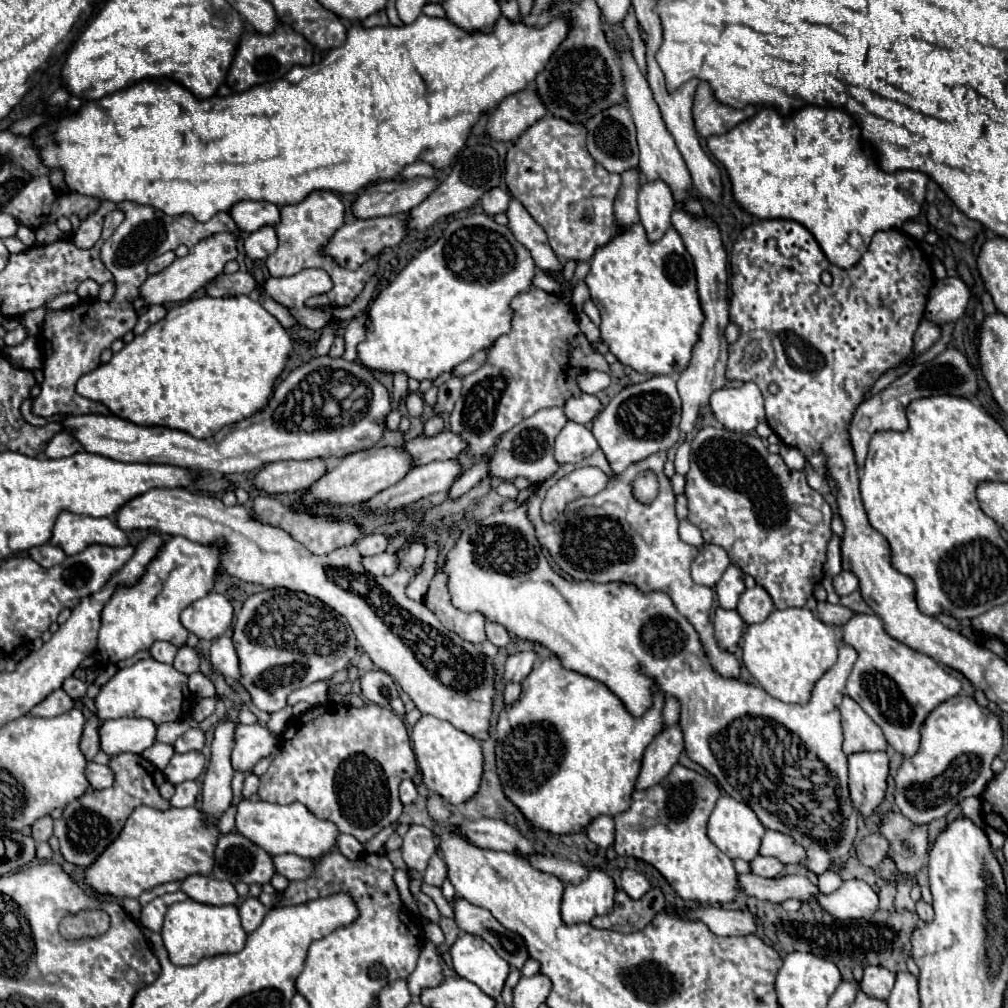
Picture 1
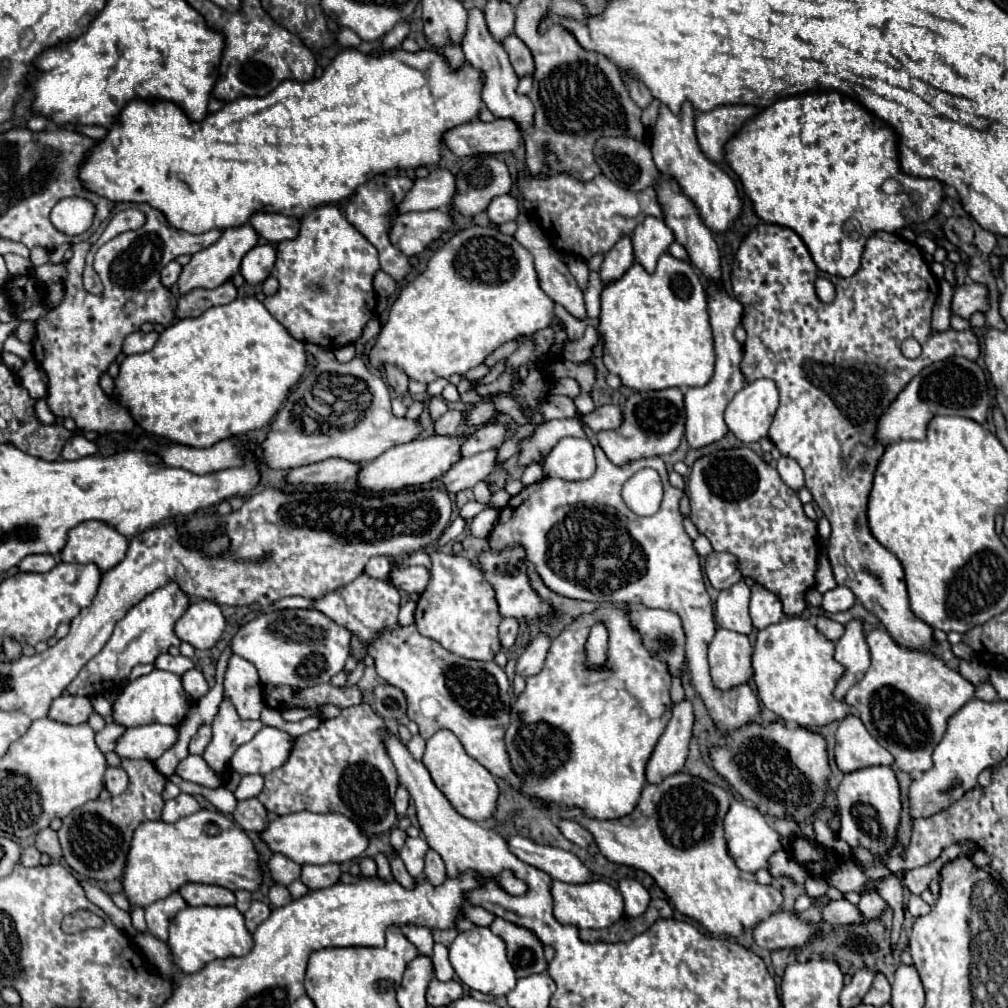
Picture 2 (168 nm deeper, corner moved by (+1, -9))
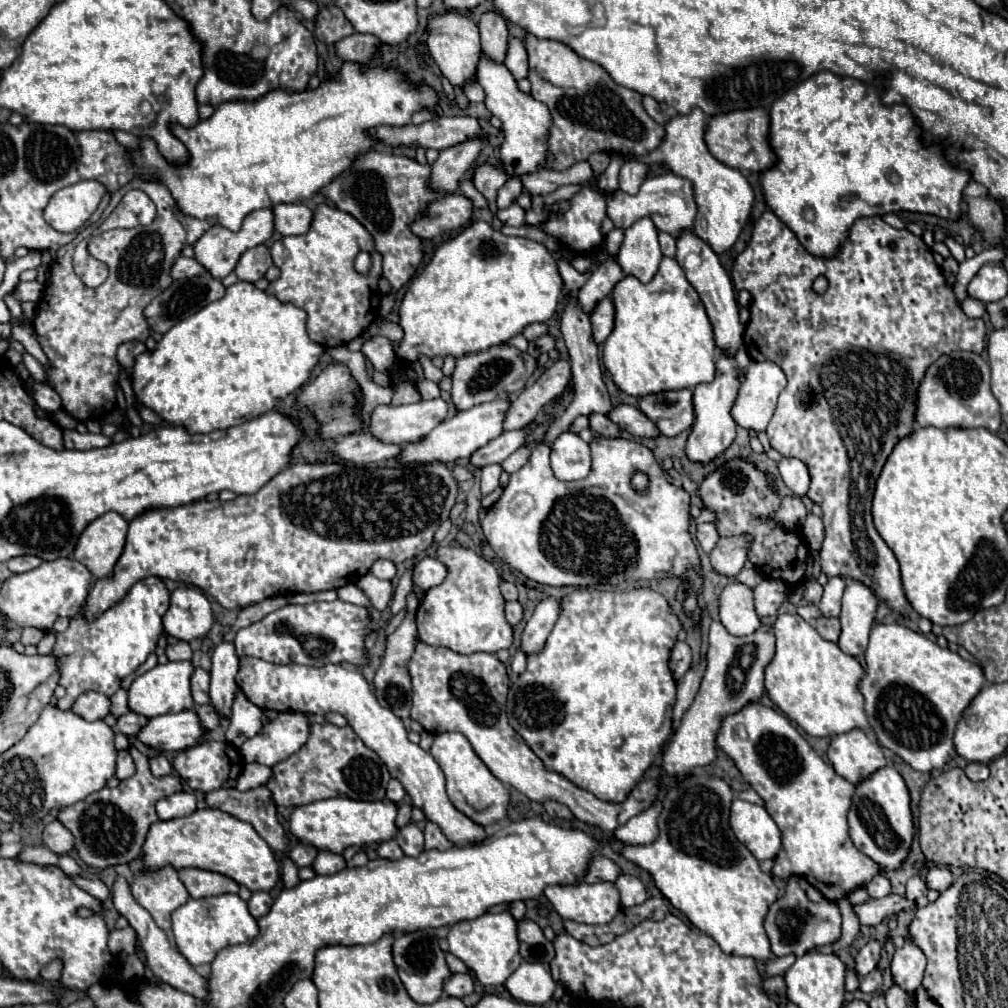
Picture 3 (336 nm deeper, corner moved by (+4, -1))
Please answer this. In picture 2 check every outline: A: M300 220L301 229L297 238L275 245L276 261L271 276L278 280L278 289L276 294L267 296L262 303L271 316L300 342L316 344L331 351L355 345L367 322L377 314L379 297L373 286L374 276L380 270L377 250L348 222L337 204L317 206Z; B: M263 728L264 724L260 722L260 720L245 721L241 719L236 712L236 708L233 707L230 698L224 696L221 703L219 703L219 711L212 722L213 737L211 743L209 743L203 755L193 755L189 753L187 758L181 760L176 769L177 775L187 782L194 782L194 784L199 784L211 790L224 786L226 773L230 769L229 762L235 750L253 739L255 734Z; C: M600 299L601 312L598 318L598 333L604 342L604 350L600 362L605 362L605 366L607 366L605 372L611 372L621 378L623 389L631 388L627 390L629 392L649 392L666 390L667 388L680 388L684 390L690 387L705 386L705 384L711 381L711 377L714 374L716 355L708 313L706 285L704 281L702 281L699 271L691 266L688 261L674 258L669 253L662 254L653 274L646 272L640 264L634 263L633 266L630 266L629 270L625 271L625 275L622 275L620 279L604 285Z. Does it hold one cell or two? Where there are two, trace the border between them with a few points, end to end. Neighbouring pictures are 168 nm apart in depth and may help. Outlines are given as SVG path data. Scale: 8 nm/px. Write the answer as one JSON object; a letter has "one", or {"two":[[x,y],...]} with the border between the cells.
{"A":"one","B":{"two":[[203,755],[202,757],[214,769],[225,774]]},"C":"one"}

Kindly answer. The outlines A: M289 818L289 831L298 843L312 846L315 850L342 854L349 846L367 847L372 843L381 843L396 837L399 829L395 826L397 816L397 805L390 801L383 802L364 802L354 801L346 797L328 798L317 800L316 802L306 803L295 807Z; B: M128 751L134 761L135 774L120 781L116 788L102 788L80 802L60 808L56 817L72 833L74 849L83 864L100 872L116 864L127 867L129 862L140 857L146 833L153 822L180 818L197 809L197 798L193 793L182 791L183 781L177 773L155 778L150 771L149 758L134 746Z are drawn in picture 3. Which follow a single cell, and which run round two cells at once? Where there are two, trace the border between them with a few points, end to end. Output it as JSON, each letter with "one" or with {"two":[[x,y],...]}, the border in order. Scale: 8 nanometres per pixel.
{"A":"one","B":{"two":[[181,791],[176,791],[162,797],[155,804],[156,815],[159,818]]}}

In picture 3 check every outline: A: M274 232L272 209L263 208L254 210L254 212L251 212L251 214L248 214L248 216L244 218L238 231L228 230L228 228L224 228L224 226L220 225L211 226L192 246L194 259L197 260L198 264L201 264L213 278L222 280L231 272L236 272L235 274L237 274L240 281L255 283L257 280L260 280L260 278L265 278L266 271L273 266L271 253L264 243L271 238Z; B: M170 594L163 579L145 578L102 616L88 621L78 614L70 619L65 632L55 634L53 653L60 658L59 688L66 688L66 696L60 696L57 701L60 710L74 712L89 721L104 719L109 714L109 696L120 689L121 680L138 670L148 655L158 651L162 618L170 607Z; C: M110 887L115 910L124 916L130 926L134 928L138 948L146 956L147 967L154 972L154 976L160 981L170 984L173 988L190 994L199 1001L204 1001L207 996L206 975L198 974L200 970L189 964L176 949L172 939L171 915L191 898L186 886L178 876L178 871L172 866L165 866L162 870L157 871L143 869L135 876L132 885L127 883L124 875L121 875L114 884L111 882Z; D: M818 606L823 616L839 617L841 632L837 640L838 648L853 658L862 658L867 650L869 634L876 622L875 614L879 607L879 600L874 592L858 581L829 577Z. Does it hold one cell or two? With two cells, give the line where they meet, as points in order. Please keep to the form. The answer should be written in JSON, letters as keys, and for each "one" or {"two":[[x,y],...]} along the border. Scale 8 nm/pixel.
{"A":{"two":[[263,244],[260,243],[250,247],[237,260],[233,271]]},"B":{"two":[[108,696],[97,691],[84,691],[71,704],[70,710]]},"C":{"two":[[131,885],[130,892],[133,899],[171,937]]},"D":{"two":[[847,580],[840,600],[839,616]]}}

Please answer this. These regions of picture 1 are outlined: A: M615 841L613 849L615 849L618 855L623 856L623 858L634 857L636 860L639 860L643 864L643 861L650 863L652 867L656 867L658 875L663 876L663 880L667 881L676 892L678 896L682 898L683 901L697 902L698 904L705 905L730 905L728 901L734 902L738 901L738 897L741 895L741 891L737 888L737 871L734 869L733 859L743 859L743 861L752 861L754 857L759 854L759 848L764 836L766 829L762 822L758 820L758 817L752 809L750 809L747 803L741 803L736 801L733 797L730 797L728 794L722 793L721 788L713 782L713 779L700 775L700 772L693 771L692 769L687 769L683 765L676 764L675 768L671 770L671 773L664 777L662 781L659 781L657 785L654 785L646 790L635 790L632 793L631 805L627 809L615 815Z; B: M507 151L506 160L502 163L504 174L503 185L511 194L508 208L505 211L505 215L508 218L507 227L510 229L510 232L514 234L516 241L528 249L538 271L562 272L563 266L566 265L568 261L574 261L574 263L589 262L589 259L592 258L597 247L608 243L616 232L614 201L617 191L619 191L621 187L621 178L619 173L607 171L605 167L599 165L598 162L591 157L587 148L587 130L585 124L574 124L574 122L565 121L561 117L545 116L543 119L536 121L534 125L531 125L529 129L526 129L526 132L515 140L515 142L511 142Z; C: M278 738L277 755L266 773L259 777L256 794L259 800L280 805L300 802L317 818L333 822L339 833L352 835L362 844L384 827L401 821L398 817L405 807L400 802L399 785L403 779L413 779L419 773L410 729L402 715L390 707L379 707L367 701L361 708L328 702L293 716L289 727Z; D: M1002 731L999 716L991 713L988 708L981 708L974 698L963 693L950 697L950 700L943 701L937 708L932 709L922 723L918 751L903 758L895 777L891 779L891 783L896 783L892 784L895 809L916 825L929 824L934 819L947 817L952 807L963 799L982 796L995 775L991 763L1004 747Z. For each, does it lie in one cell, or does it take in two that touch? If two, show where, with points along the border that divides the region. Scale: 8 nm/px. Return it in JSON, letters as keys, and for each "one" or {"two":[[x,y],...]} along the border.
{"A":{"two":[[722,793],[707,818],[706,834],[732,859]]},"B":{"two":[[511,197],[513,196],[523,206],[531,218],[543,230],[549,246],[562,266]]},"C":"one","D":"one"}

